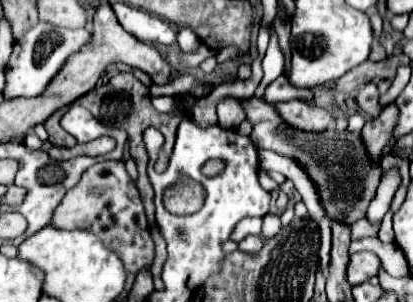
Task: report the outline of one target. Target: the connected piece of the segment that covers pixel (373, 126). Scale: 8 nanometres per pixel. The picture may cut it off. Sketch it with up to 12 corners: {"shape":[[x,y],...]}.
{"shape":[[395,104],[383,108],[359,134],[371,162],[379,166],[381,150],[391,138]]}

